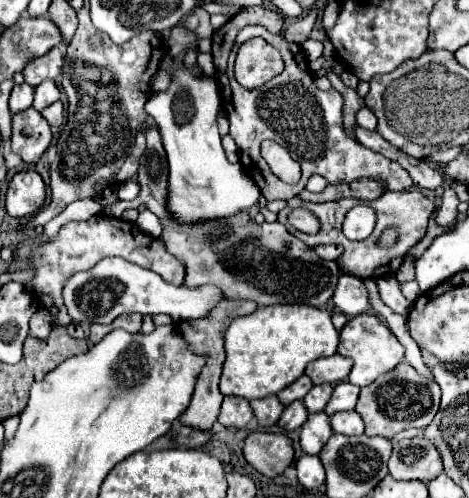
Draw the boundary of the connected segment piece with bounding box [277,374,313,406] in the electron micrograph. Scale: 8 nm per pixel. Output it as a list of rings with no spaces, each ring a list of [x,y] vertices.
[[[303,374],[299,380],[295,380],[293,384],[289,384],[287,388],[283,388],[283,390],[277,394],[277,398],[281,400],[283,406],[287,406],[287,404],[291,404],[291,402],[295,402],[295,400],[301,400],[301,398],[311,390],[311,386],[313,386],[313,382],[309,380],[307,374]]]

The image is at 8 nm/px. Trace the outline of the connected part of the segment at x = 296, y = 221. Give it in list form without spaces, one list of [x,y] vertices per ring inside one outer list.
[[[301,208],[291,210],[291,214],[289,214],[289,224],[295,226],[297,230],[305,232],[305,234],[315,234],[315,232],[319,230],[319,220],[317,220],[311,212],[301,210]]]

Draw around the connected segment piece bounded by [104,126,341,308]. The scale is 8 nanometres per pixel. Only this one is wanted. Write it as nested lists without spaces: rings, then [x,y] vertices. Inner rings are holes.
[[[147,126],[145,128],[145,138],[147,138],[147,148],[139,160],[139,186],[141,192],[135,200],[131,201],[115,201],[108,209],[104,211],[105,215],[111,215],[121,218],[124,210],[137,209],[139,206],[149,208],[153,214],[159,216],[161,224],[163,224],[163,234],[161,240],[165,244],[165,250],[171,252],[173,256],[177,256],[177,260],[183,262],[185,266],[185,282],[183,286],[187,288],[197,288],[197,286],[205,286],[205,284],[213,284],[217,288],[221,288],[223,298],[227,300],[253,300],[261,306],[269,306],[269,304],[309,304],[309,306],[317,306],[323,308],[327,304],[327,300],[333,296],[337,280],[341,276],[337,262],[331,260],[323,260],[315,254],[313,248],[309,248],[307,244],[303,244],[299,238],[295,238],[291,232],[287,232],[287,228],[279,222],[273,224],[255,224],[247,212],[239,212],[233,216],[225,216],[219,220],[203,220],[197,224],[181,224],[177,222],[171,212],[167,210],[167,188],[169,188],[169,170],[165,168],[165,150],[161,144],[161,136],[159,130],[155,126]]]

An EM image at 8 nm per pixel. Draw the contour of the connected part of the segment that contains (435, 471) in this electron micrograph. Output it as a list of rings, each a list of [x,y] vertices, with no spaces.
[[[423,436],[399,440],[389,458],[389,474],[397,480],[429,482],[443,472],[435,444]]]

